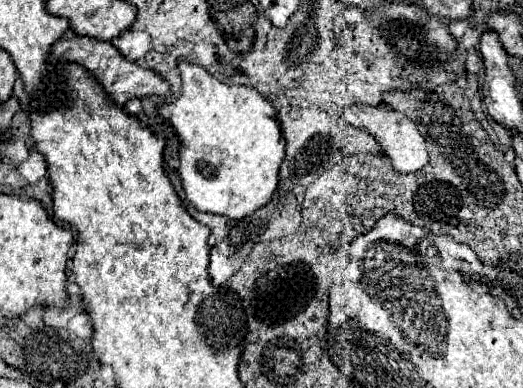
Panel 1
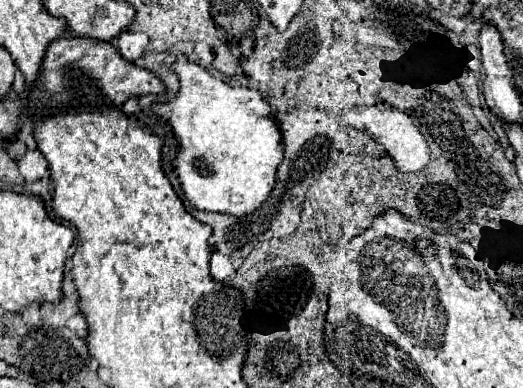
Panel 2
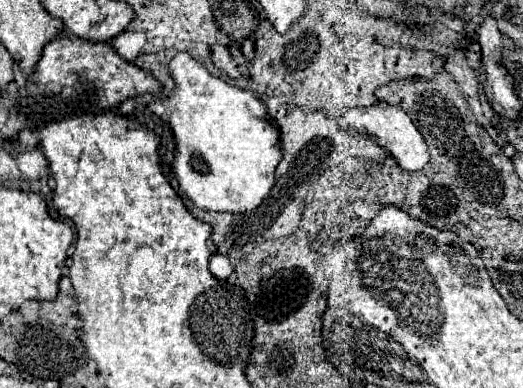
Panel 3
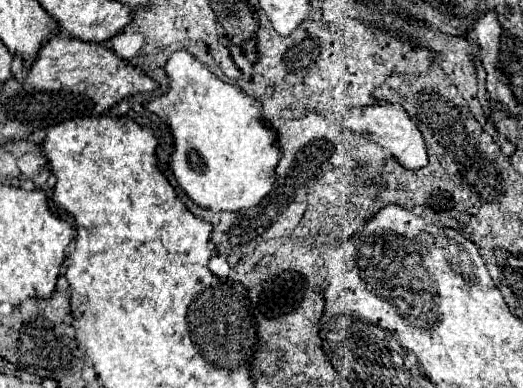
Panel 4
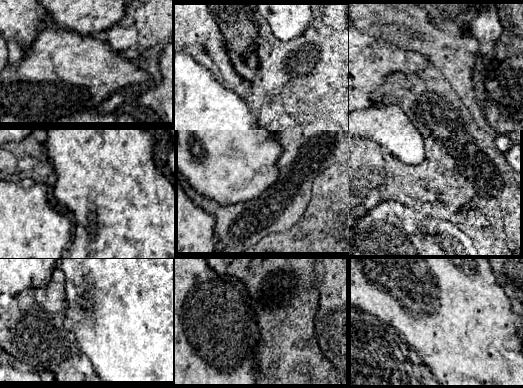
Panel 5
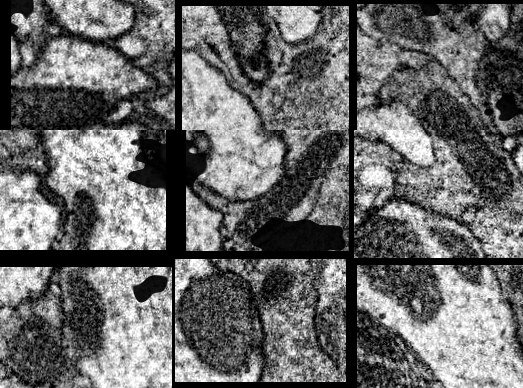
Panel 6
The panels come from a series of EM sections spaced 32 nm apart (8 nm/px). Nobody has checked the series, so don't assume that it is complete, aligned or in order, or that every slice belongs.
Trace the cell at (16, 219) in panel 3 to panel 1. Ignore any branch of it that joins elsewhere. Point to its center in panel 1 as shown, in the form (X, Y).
(17, 258)

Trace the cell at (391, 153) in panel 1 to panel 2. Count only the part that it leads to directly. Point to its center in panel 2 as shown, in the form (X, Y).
(387, 126)

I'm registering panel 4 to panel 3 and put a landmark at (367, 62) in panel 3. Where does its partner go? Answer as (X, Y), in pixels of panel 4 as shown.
(367, 62)

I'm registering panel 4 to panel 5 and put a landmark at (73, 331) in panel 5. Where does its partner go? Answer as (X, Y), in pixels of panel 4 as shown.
(75, 339)

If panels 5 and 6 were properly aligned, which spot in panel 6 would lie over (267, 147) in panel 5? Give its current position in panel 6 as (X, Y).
(275, 146)

